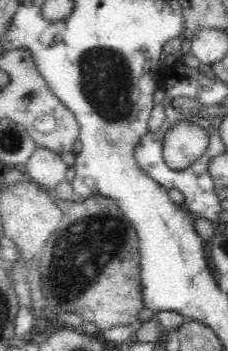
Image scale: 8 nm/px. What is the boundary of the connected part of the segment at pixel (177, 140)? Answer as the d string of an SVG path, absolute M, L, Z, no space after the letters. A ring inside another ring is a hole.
M179 122L167 132L162 142L164 161L171 170L178 171L199 160L209 146L209 135L195 124Z

